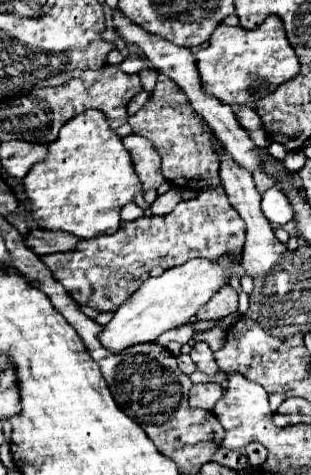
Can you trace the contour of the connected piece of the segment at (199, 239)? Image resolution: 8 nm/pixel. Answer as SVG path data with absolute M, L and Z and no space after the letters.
M218 185L200 191L196 199L180 201L170 215L150 215L134 221L122 221L114 235L84 239L74 253L42 255L42 261L54 273L54 279L60 281L66 291L78 299L78 303L98 311L116 311L120 303L124 303L144 283L154 267L170 269L186 263L192 257L218 259L224 253L232 253L236 259L240 259L244 233L246 225L242 217L232 209L224 189Z

